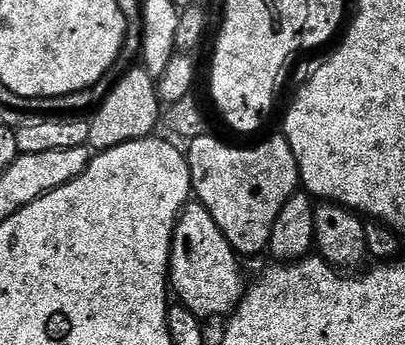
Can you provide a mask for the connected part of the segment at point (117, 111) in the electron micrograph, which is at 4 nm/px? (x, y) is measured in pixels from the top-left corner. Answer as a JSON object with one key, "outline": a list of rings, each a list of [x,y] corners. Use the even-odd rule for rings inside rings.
{"outline":[[[141,66],[121,73],[118,84],[103,98],[102,105],[94,109],[89,121],[89,147],[95,153],[124,146],[124,142],[136,142],[153,137],[154,127],[158,128],[160,124],[160,101],[155,77],[149,76],[146,69]]]}

